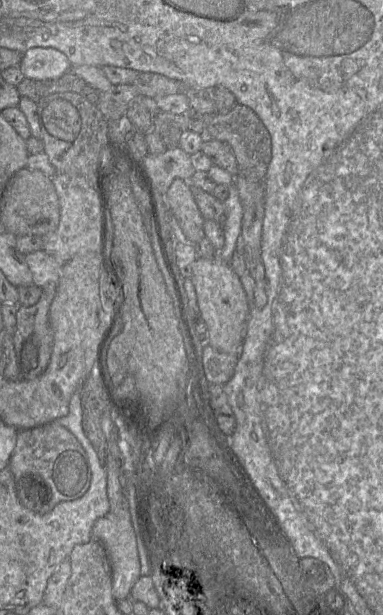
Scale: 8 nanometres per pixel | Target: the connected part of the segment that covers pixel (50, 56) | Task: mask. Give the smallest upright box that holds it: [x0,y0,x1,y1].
[19,47,71,81]

